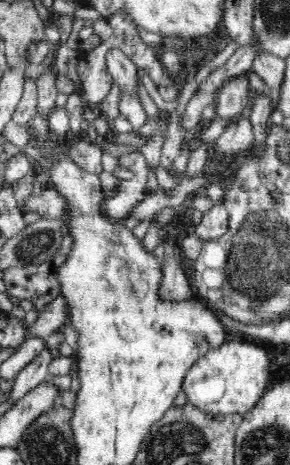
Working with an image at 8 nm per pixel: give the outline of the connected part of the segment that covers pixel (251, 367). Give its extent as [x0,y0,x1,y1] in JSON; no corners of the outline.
[182,337,270,416]

